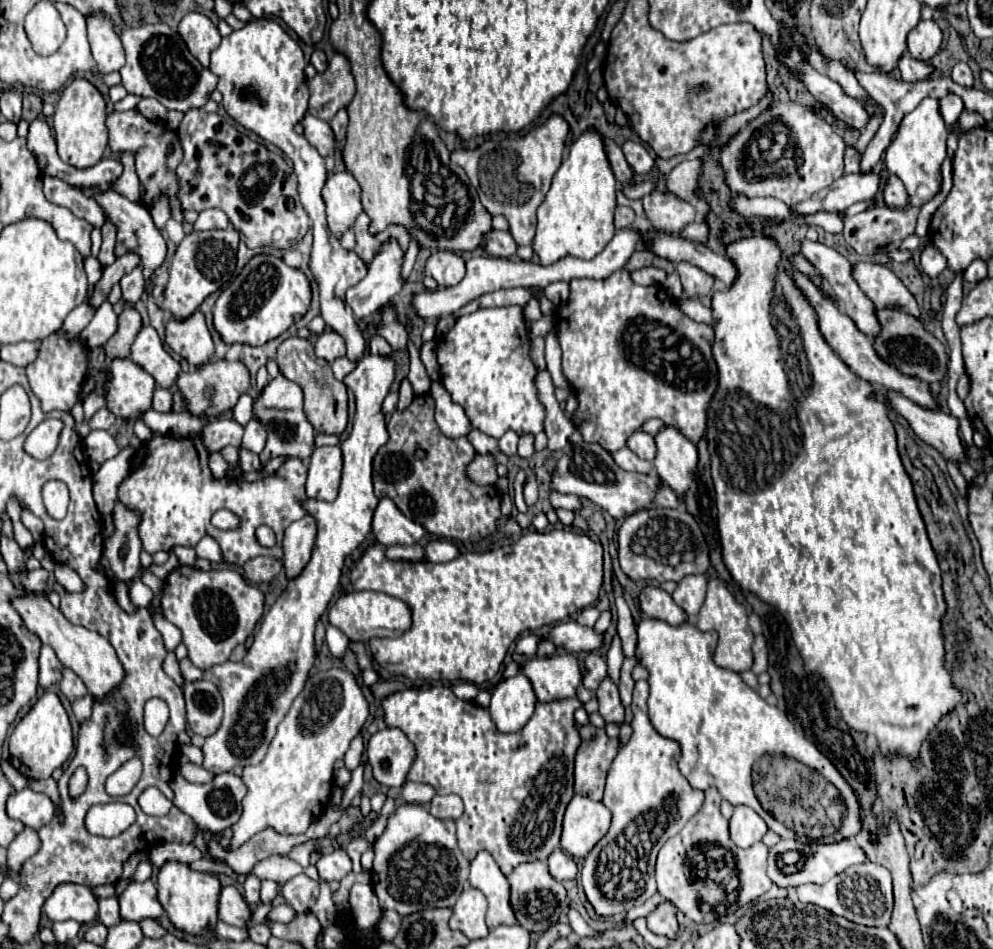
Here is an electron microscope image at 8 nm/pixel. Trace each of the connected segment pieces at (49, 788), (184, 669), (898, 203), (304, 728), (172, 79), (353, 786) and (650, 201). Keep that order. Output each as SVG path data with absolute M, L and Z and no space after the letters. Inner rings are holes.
M53 777L49 779L43 779L43 781L29 781L29 787L33 791L41 791L41 793L47 793L51 797L51 801L55 801L57 809L61 807L61 797L59 797L59 789L57 789L57 781Z
M181 659L179 661L179 667L181 667L181 673L183 673L183 677L185 677L187 683L189 681L197 681L197 679L203 677L203 671L199 667L195 667L189 659Z
M891 175L885 189L883 189L883 201L889 205L889 207L907 207L909 201L907 201L907 189L905 185L899 181L899 177Z
M333 667L329 671L313 673L285 719L279 723L265 759L255 767L245 767L243 771L243 781L249 793L243 799L241 819L231 827L233 839L229 849L237 849L257 831L267 827L273 827L279 833L305 833L307 827L325 813L329 791L333 791L335 785L335 781L331 781L333 765L337 759L343 759L367 717L369 703L349 671Z
M141 25L125 29L121 35L127 63L121 69L123 87L127 93L137 97L155 97L167 109L187 111L193 107L203 107L209 101L209 95L217 87L217 77L189 53L185 41L171 27L157 25Z
M360 764L356 769L352 771L351 781L349 782L347 789L343 795L343 801L341 803L341 809L348 807L353 798L362 791L363 787L363 775L364 775L364 766ZM357 769L361 769L361 773L355 773Z
M655 191L643 197L643 209L655 229L679 233L685 225L695 221L695 207L669 193Z

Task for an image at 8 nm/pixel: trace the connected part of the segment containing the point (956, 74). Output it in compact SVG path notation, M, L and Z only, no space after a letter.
M961 61L961 63L957 63L957 65L953 67L951 79L953 79L955 83L963 85L963 87L973 87L973 73L971 73L969 65L967 65L967 63L963 63L963 61Z

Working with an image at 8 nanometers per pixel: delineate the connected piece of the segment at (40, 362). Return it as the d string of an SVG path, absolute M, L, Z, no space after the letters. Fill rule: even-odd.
M57 331L51 337L43 339L39 357L25 367L27 379L31 385L31 391L41 401L41 407L45 413L49 411L71 411L71 407L77 403L79 387L87 373L87 349L81 343L69 343L63 339L63 335Z

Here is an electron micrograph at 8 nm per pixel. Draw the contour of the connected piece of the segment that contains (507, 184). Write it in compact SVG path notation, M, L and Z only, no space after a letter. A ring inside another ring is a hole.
M551 113L545 123L535 125L523 137L509 137L505 133L491 135L477 149L455 149L451 161L461 165L477 189L481 205L491 215L503 215L509 221L509 231L517 245L531 245L535 235L535 211L543 203L551 177L561 165L565 137L569 125L559 113Z

